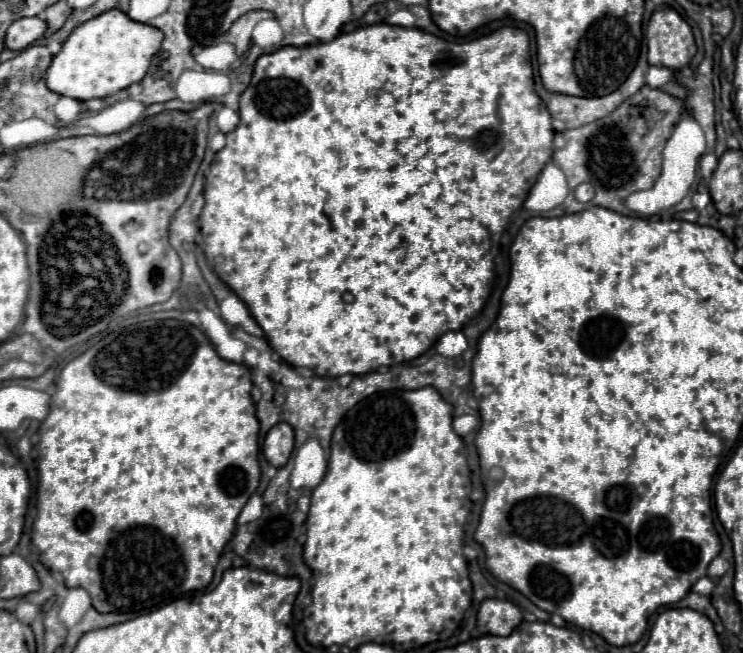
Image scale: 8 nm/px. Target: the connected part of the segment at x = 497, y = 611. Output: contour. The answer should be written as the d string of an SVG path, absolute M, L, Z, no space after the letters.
M487 599L477 613L477 629L481 635L509 635L523 621L519 607L511 601Z

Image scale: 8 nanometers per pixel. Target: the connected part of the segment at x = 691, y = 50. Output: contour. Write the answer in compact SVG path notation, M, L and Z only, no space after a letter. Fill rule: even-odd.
M659 9L651 15L647 25L647 47L649 65L665 65L667 69L689 65L697 51L691 27L673 9Z

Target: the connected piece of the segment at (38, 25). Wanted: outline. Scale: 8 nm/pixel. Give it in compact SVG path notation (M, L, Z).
M23 17L17 19L5 37L5 47L13 49L13 51L21 51L27 49L29 45L33 45L37 39L41 39L47 31L47 23L41 17Z

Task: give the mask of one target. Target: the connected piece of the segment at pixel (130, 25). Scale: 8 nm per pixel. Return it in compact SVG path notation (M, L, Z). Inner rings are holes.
M119 9L101 13L75 27L63 43L63 49L53 57L53 63L47 69L47 87L79 101L105 99L145 77L161 41L163 33L157 27L137 23Z

